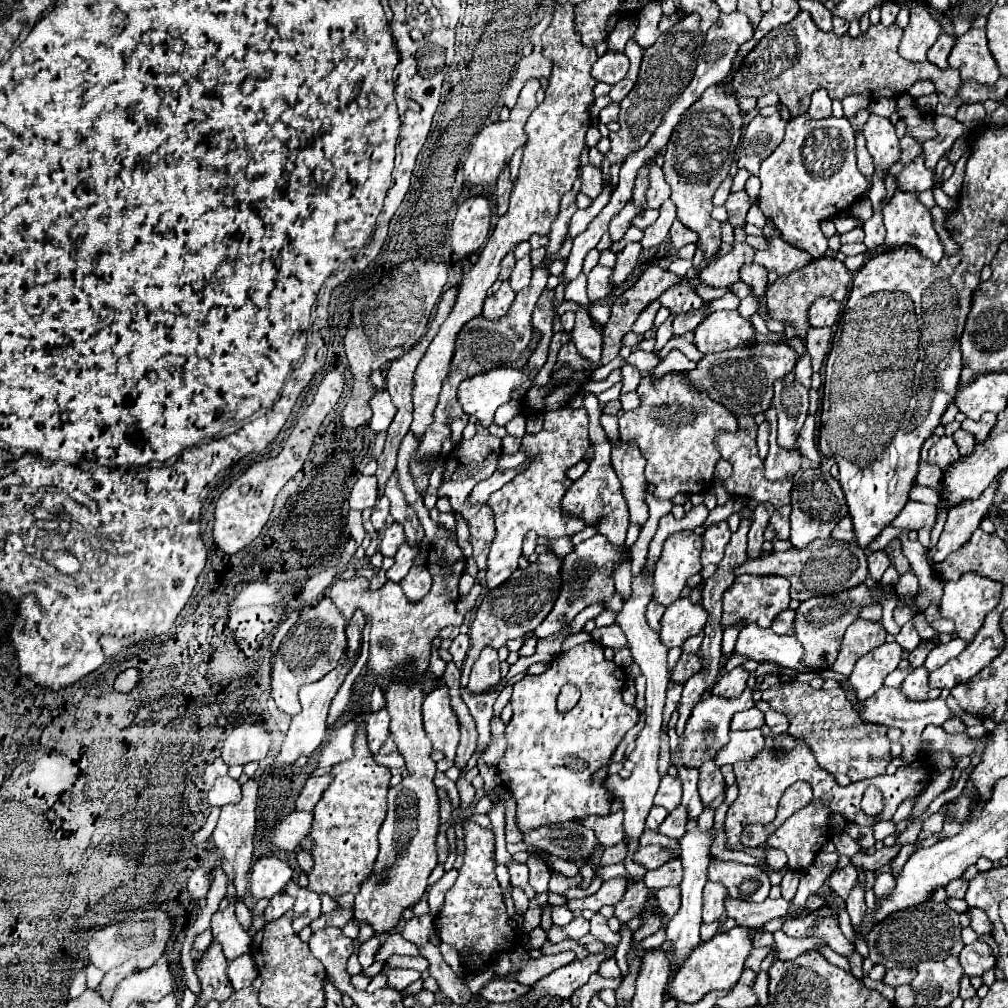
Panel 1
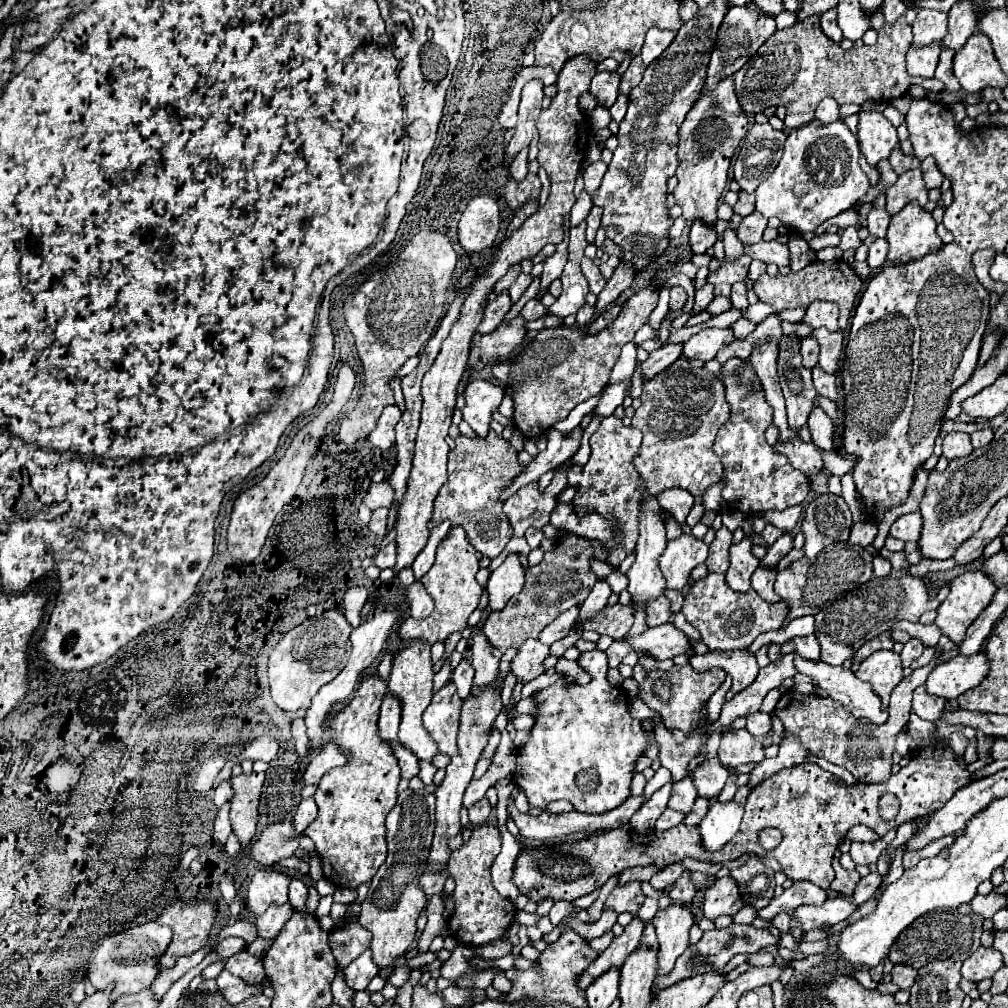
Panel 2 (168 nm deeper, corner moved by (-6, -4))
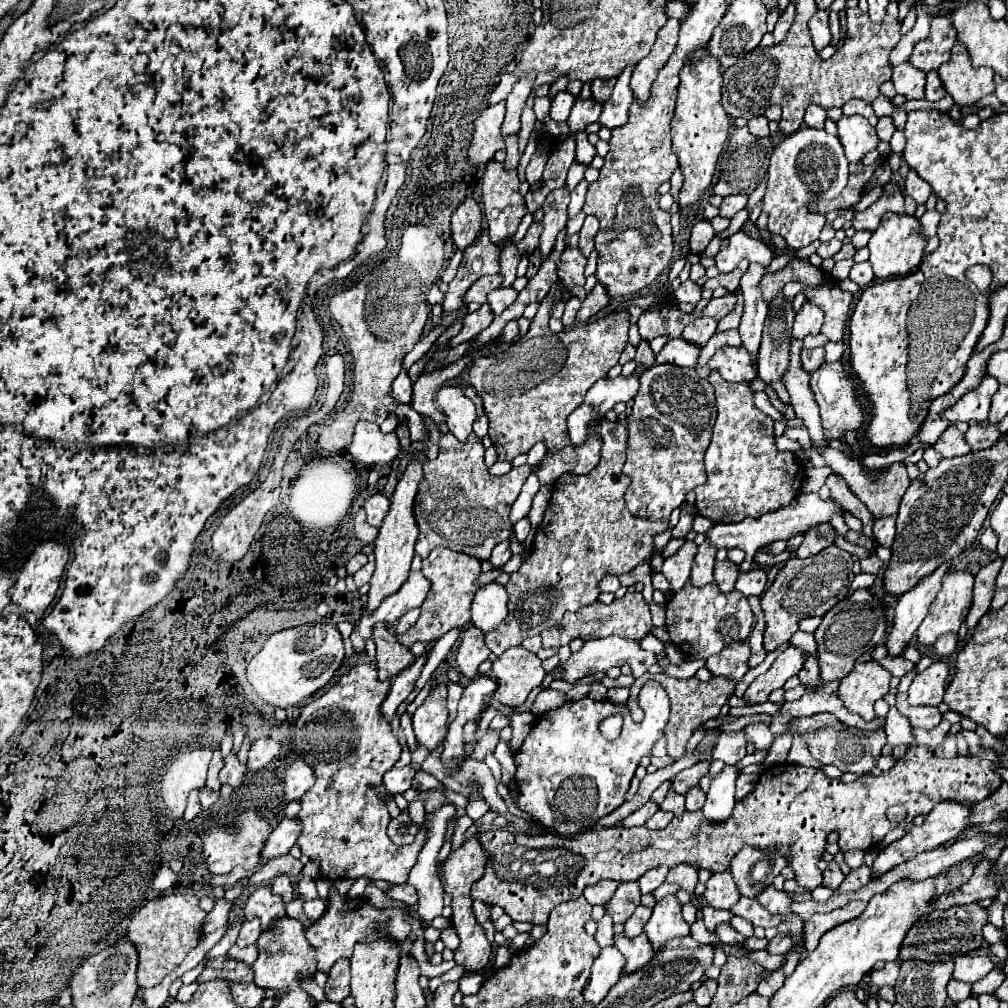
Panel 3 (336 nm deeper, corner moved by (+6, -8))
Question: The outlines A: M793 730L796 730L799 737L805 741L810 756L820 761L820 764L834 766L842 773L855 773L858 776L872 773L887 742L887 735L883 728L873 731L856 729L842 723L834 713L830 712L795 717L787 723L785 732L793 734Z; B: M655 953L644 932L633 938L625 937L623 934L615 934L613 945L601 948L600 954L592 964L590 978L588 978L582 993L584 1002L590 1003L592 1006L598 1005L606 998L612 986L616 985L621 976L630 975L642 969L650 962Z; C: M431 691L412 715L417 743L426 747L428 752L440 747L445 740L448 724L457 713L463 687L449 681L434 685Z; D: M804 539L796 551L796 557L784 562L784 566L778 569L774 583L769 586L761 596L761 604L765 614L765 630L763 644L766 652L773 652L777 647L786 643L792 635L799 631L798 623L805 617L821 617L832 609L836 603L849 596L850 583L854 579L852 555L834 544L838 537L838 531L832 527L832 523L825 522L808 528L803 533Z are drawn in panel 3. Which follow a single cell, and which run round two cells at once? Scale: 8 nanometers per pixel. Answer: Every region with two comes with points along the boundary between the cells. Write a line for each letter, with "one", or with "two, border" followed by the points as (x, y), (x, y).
A: one
B: two, border (612, 946), (624, 959), (624, 964), (620, 970), (621, 975)
C: two, border (447, 684), (446, 708), (449, 721)
D: two, border (833, 544), (825, 546), (815, 554), (805, 558), (796, 556)

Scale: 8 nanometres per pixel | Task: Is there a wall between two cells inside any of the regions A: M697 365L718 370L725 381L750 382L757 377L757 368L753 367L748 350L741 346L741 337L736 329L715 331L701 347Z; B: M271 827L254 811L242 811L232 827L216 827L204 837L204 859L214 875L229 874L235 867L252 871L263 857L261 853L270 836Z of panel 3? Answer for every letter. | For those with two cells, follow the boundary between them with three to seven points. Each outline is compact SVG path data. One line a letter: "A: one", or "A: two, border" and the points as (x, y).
A: two, border (740, 346), (727, 345), (721, 347), (707, 361), (707, 364)
B: one

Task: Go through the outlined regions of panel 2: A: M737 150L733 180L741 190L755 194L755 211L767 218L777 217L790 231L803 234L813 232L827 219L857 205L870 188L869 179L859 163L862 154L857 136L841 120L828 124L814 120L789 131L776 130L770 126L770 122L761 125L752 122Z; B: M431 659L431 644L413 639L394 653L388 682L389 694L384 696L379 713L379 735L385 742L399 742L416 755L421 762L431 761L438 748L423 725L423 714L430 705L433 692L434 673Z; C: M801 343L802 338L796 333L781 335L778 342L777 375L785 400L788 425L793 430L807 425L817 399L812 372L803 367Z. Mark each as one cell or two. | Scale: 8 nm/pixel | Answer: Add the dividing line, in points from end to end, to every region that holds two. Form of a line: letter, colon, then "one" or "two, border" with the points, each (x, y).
A: two, border (788, 131), (775, 169), (755, 189), (755, 193)
B: two, border (389, 694), (391, 693), (400, 702), (400, 722), (397, 730), (398, 741)
C: one

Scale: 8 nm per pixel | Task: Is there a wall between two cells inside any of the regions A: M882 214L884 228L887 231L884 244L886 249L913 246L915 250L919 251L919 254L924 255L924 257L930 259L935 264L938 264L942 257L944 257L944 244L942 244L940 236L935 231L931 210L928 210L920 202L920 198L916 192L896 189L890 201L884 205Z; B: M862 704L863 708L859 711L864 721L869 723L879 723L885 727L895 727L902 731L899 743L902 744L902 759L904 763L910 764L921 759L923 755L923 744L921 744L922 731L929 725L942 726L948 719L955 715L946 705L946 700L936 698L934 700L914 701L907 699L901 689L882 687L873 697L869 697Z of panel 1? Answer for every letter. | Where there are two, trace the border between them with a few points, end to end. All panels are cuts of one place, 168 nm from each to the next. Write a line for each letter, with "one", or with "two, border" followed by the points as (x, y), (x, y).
A: one
B: one

